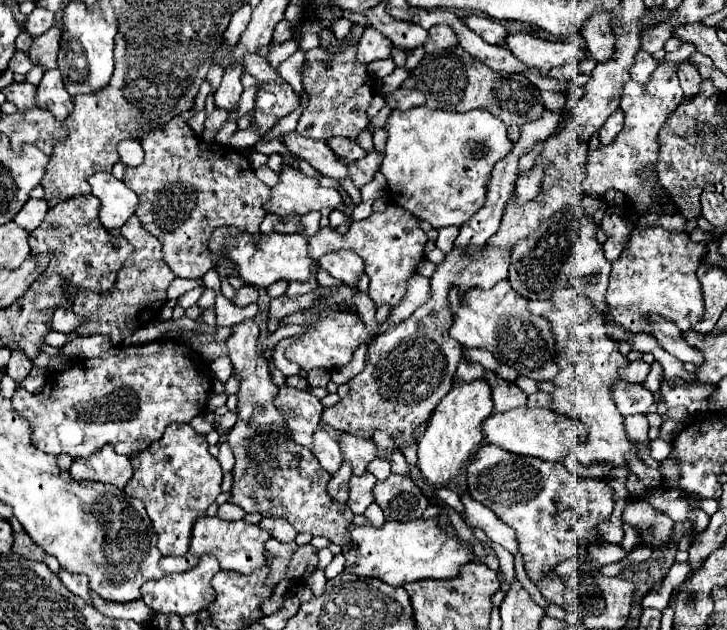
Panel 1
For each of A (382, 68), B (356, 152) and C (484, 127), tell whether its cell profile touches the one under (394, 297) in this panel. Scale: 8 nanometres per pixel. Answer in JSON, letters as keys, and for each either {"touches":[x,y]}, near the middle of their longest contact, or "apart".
{"A":"apart","B":"apart","C":{"touches":[405,209]}}

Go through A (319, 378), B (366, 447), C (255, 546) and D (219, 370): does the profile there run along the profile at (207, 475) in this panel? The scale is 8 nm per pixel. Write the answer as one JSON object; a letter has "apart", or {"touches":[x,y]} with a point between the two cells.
{"A":"apart","B":"apart","C":{"touches":[188,542]},"D":"apart"}

